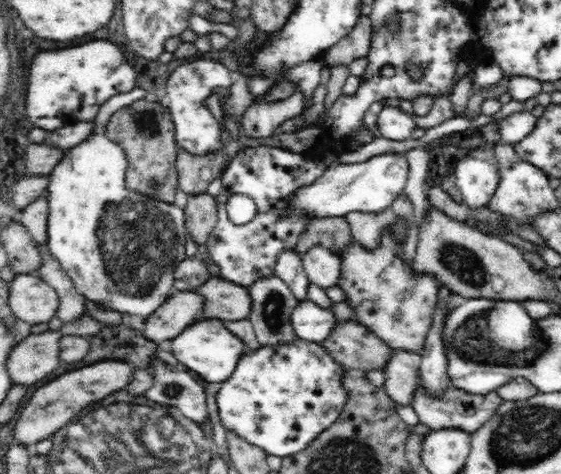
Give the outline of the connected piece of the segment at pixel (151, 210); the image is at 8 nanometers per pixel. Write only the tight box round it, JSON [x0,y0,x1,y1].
[46,86,188,322]

